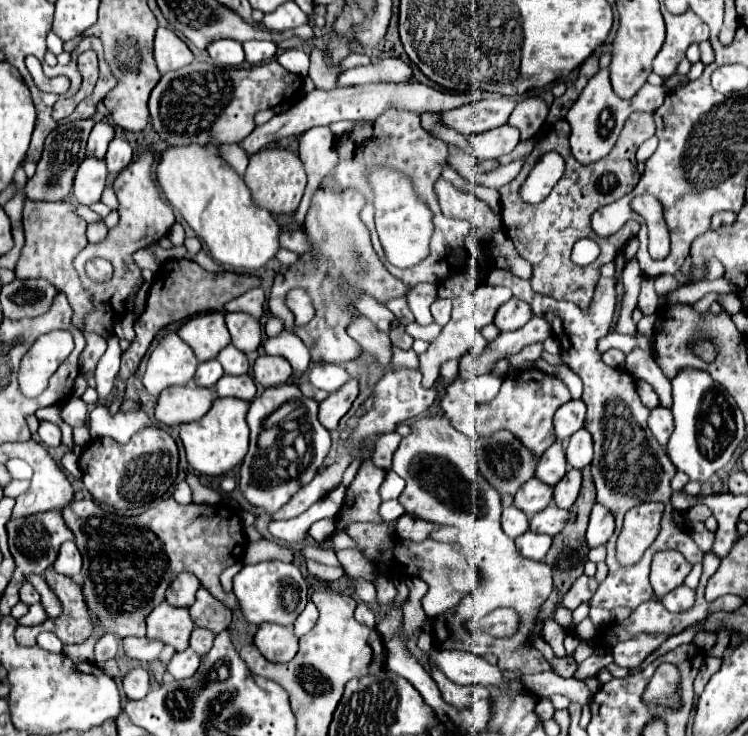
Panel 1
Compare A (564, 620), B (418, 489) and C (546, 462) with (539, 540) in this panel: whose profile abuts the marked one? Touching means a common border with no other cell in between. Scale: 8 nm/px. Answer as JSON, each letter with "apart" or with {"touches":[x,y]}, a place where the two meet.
{"A":"apart","B":{"touches":[523,555]},"C":"apart"}

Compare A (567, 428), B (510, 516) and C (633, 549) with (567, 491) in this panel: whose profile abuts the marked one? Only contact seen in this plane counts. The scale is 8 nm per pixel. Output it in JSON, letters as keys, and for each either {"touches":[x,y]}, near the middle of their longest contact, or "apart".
{"A":"apart","B":"apart","C":"apart"}

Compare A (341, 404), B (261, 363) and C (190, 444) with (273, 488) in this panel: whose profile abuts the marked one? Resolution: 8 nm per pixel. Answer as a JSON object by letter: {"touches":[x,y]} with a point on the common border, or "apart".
{"A":{"touches":[318,419]},"B":{"touches":[276,384]},"C":{"touches":[248,435]}}

